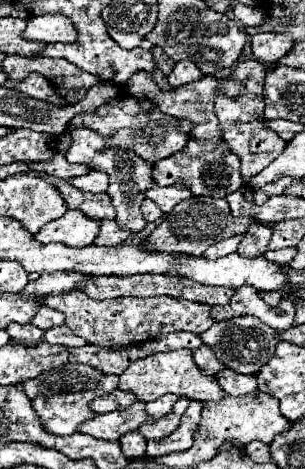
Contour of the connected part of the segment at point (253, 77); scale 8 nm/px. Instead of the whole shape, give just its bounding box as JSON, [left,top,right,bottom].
[215,58,285,182]

